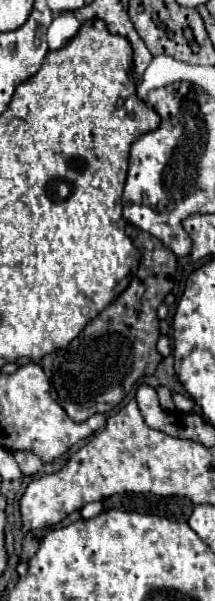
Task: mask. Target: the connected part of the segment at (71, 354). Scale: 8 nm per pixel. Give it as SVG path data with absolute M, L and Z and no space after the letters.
M128 225L126 233L142 253L136 277L126 291L86 325L82 335L66 349L60 349L54 359L52 397L76 423L86 421L94 413L110 413L122 403L132 385L144 375L154 375L162 361L156 349L160 337L156 309L174 287L176 255L160 239L134 225Z

